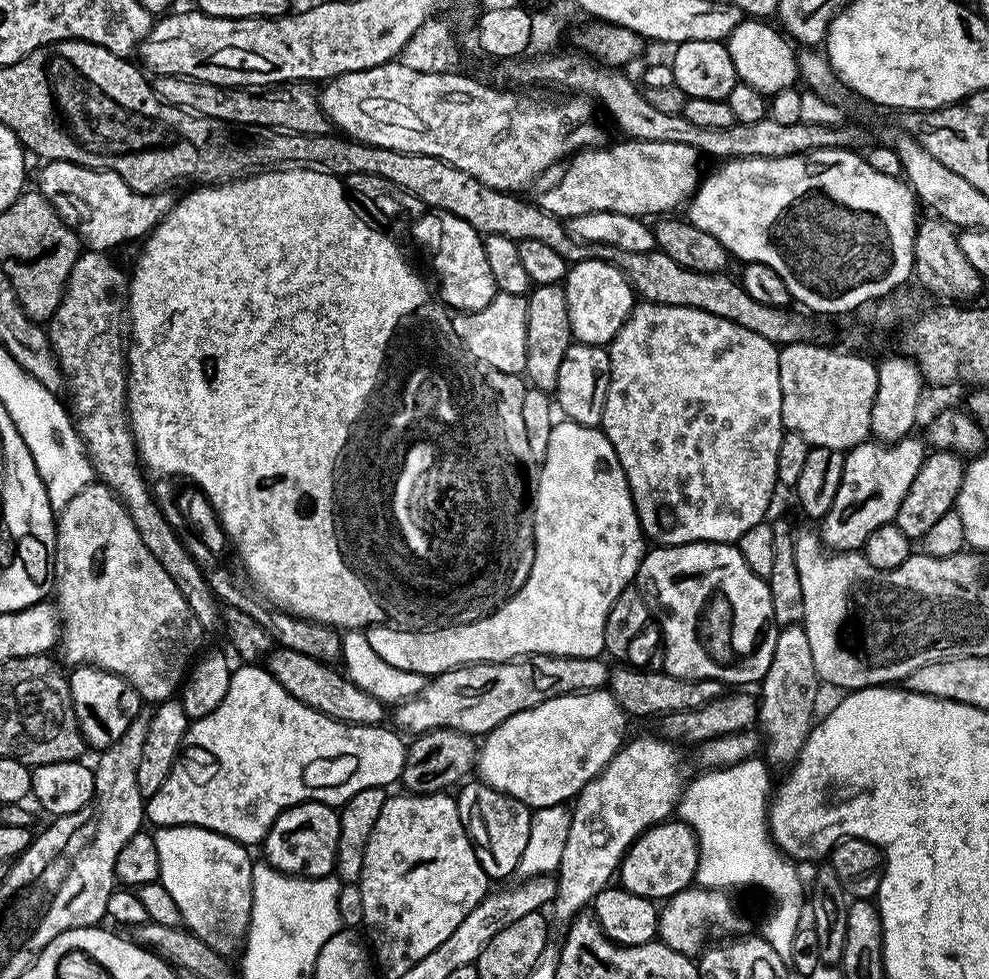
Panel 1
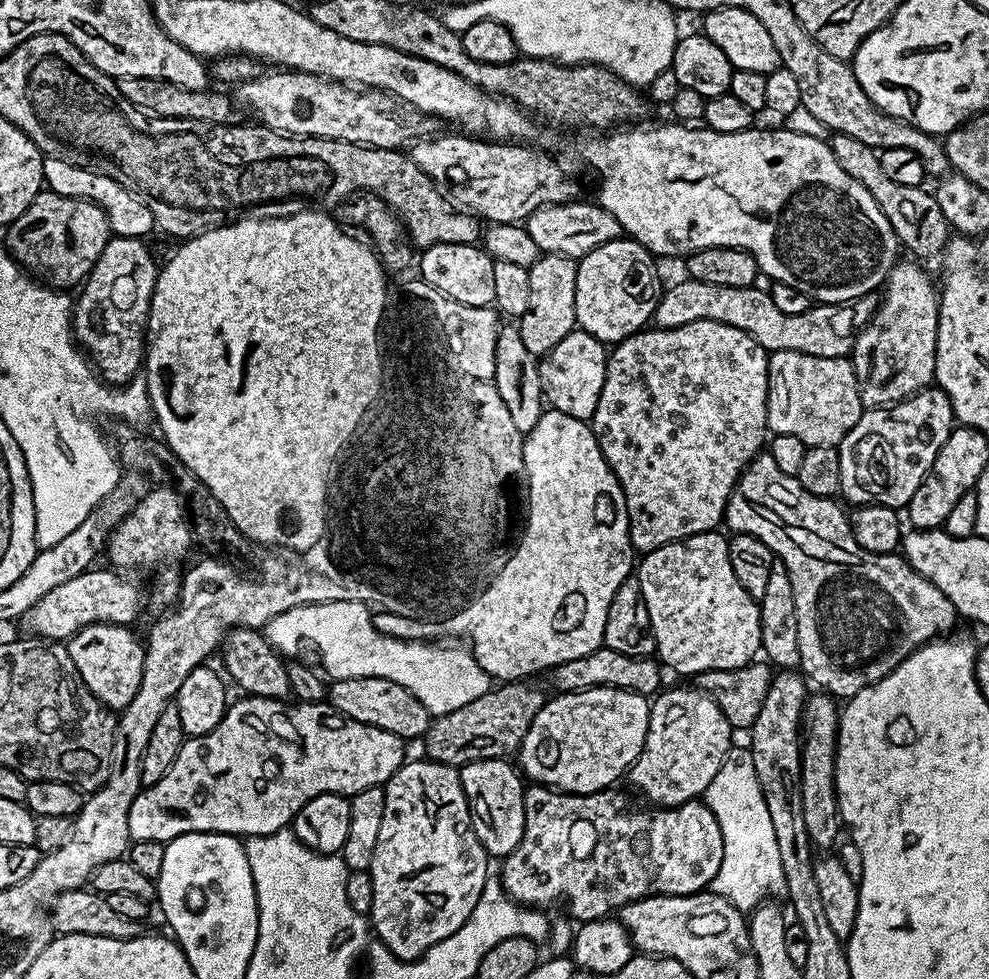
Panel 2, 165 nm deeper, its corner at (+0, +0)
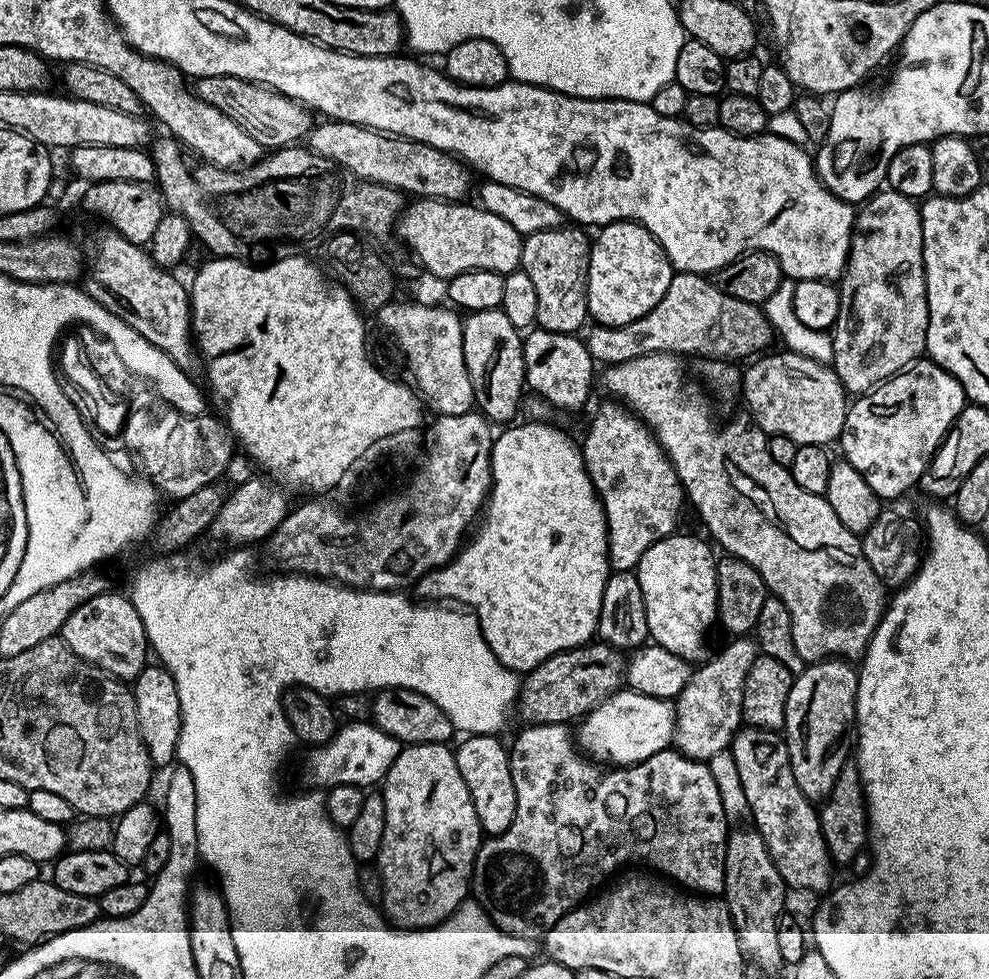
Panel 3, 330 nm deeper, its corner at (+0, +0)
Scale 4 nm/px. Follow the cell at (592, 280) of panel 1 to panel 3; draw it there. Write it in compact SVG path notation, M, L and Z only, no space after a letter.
M616 220L605 224L590 244L588 275L584 293L588 299L588 315L596 324L622 326L642 318L666 294L674 269L658 241L641 224L632 220Z

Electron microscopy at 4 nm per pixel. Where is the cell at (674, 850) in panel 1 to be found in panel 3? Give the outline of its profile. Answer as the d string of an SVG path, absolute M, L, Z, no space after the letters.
M530 724L521 727L516 741L510 744L508 761L510 762L510 774L514 778L514 790L516 791L516 809L514 810L514 822L502 834L488 836L476 851L476 863L472 866L471 895L476 903L484 907L484 913L492 919L504 932L515 936L529 938L543 937L548 929L563 918L571 908L579 908L601 887L607 876L615 877L619 868L627 864L649 864L649 869L655 870L661 877L675 882L688 890L695 890L700 894L720 894L724 890L724 859L728 849L730 835L730 819L724 812L722 797L718 792L718 785L714 780L709 765L702 760L692 760L677 750L665 750L646 758L641 764L629 764L627 766L608 767L593 762L583 755L577 741L568 731L566 724Z

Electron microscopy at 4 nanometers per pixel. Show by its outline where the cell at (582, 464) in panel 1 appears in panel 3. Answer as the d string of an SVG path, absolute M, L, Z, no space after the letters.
M527 422L521 428L508 426L504 433L492 444L490 451L490 491L486 497L486 511L483 513L484 525L476 537L473 535L468 543L465 543L457 552L452 561L442 568L436 568L433 572L425 572L424 577L416 585L414 592L421 601L448 602L452 600L457 605L467 606L474 613L476 621L480 624L482 634L494 650L498 662L502 662L507 668L511 668L517 674L527 674L533 668L537 668L546 658L550 658L559 652L565 652L571 648L579 648L587 644L597 635L598 614L602 606L602 590L606 586L610 575L608 563L608 524L604 520L604 507L600 505L600 498L596 494L596 487L588 477L588 471L584 465L583 451L564 432L551 428L548 422Z

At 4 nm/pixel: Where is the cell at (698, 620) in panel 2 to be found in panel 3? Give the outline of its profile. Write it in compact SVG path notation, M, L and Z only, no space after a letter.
M673 534L654 542L646 554L642 554L634 571L646 602L651 641L694 664L707 657L704 636L718 618L717 561L712 558L707 539L680 535Z

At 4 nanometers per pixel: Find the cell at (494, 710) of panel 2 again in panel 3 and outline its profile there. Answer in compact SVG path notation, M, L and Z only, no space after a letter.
M589 642L579 648L546 658L533 668L522 680L522 691L518 697L518 712L525 725L566 724L593 712L602 701L621 691L626 680L626 656L619 648L603 642Z

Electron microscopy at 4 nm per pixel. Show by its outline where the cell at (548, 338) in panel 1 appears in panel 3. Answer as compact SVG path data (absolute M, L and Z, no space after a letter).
M561 226L523 237L520 268L534 282L536 324L551 332L579 333L589 319L584 278L588 275L590 236L584 232L580 226Z

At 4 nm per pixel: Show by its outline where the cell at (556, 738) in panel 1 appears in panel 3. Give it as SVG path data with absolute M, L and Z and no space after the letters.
M621 690L583 717L580 726L578 747L583 755L612 766L641 764L646 758L665 751L675 741L676 705L670 700Z

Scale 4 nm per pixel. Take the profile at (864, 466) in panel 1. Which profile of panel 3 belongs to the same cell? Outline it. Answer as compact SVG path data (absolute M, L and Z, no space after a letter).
M924 358L919 362L913 363L911 366L899 372L896 376L891 376L884 383L876 385L871 392L865 392L857 395L855 399L848 405L848 413L846 414L846 422L844 429L838 441L838 447L841 448L843 459L850 462L850 466L854 466L854 470L858 470L858 474L862 474L862 478L866 478L866 482L870 482L870 490L874 490L874 494L878 494L881 501L896 500L903 492L908 492L913 487L919 485L920 479L924 476L925 470L928 469L928 464L932 460L932 456L940 448L941 442L944 440L944 435L952 428L952 423L958 418L958 414L964 408L966 397L962 386L950 375L946 370L942 370L931 360Z

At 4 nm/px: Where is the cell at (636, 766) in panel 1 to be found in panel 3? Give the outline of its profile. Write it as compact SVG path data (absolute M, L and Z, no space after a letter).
M738 636L716 656L701 663L694 671L690 682L675 701L677 751L692 760L709 762L719 753L731 747L732 739L743 723L742 694L745 678L758 655L756 642L748 636Z

